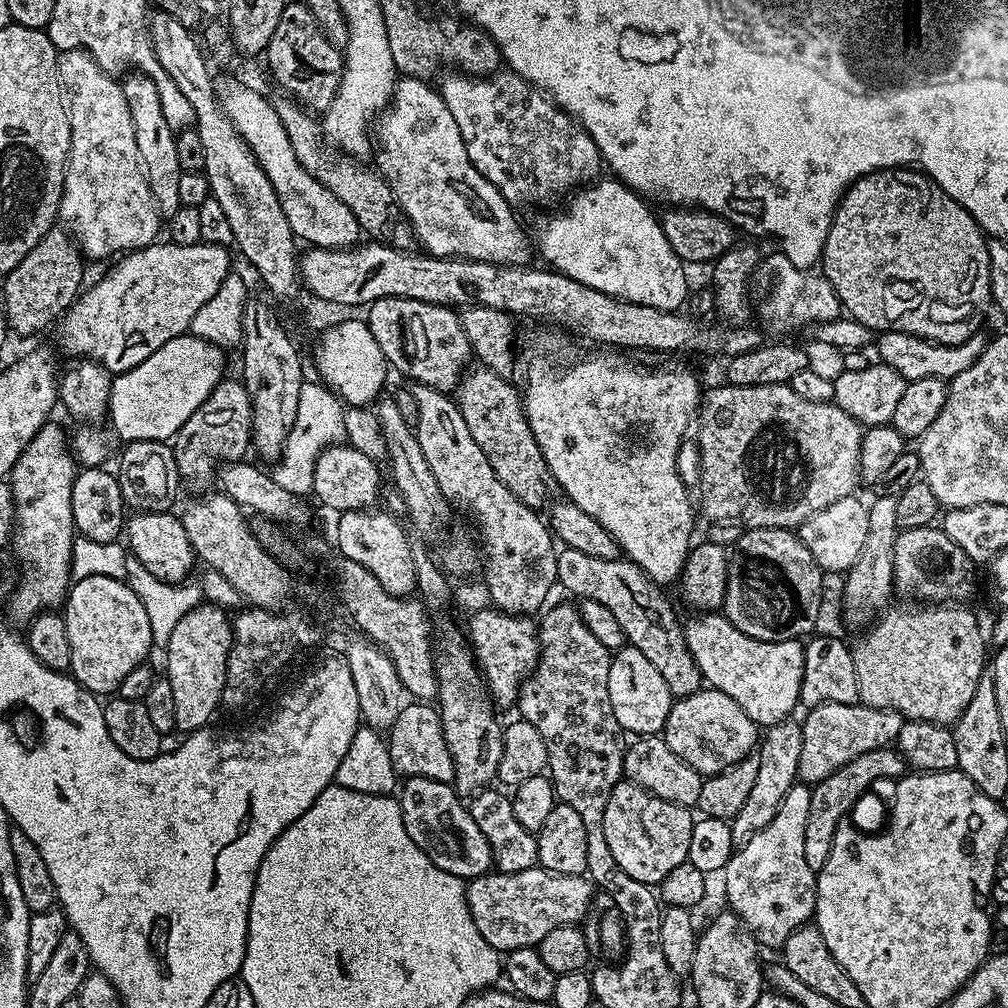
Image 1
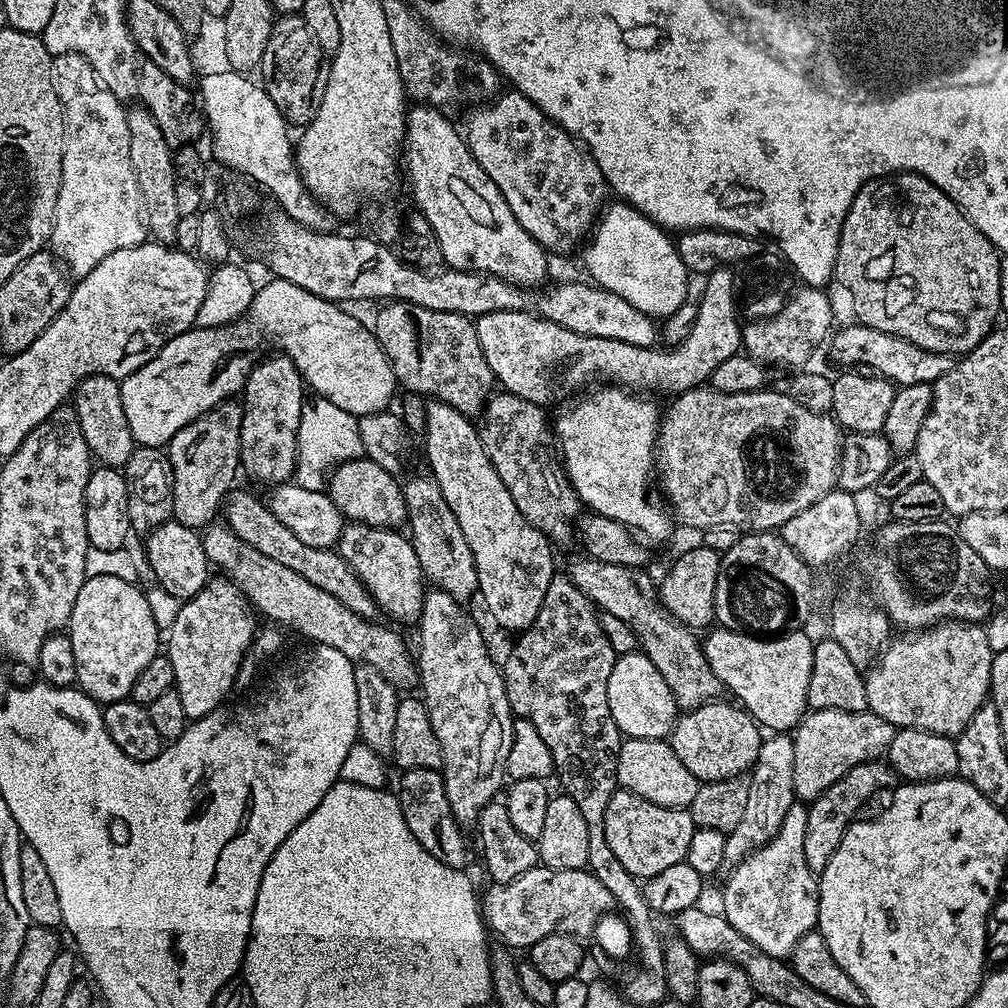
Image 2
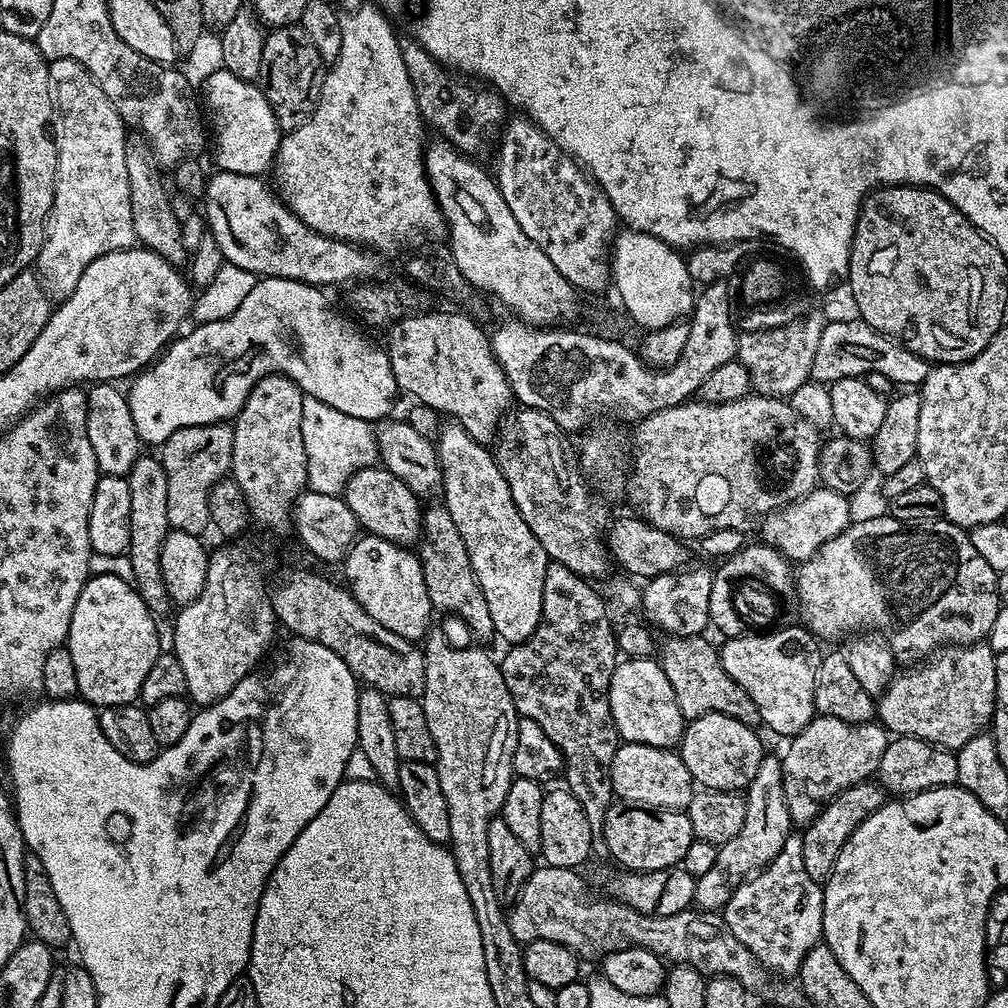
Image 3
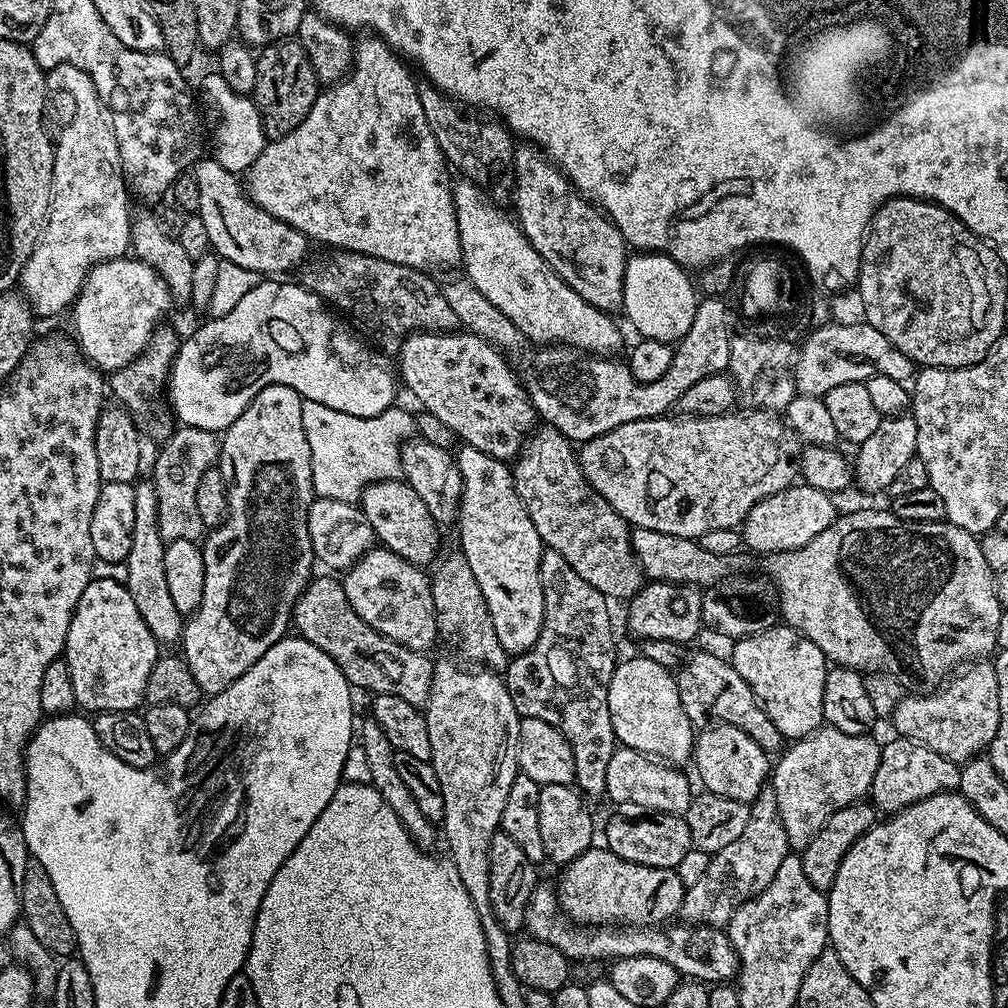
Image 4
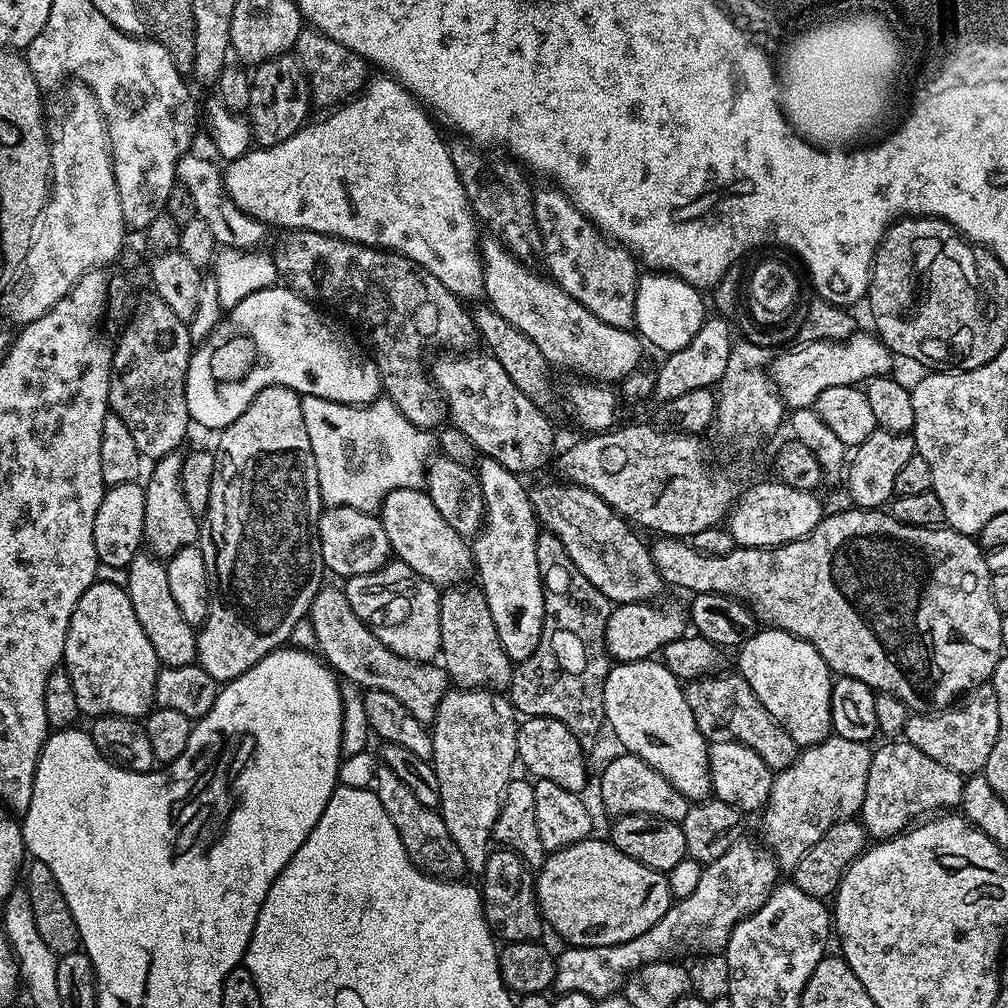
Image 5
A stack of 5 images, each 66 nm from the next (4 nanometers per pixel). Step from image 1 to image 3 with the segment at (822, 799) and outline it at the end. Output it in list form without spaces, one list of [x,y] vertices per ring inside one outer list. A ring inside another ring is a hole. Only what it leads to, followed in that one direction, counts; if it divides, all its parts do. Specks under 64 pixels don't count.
[[[866,779],[861,784],[851,784],[825,804],[822,811],[806,825],[802,832],[802,858],[806,865],[806,874],[821,882],[827,880],[850,834],[854,834],[854,830],[858,830],[858,826],[862,826],[862,822],[866,822],[866,818],[874,814],[874,810],[881,808],[885,799],[885,789],[879,783]]]

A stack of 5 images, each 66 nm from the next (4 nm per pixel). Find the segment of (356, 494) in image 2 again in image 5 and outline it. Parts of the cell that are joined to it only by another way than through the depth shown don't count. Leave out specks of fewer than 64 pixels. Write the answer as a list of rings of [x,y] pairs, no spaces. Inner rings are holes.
[[[399,488],[380,503],[378,517],[389,539],[391,555],[410,570],[437,586],[455,586],[469,579],[474,572],[469,541],[442,518],[438,506],[430,502],[427,491],[420,488]]]

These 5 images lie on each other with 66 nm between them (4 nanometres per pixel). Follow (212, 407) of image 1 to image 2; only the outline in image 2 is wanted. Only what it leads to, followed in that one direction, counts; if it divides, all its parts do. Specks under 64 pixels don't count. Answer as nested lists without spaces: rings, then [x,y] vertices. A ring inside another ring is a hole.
[[[229,398],[194,422],[182,426],[182,430],[178,430],[178,434],[174,434],[174,438],[167,444],[168,461],[174,478],[172,515],[182,526],[203,530],[217,519],[224,497],[237,483],[236,471],[239,473],[242,468],[240,435],[243,417],[243,403]]]

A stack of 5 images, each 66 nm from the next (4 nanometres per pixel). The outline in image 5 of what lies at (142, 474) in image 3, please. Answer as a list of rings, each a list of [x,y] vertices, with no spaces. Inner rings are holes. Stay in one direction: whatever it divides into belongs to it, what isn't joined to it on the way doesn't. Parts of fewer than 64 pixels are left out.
[[[141,550],[128,563],[127,572],[126,591],[130,606],[134,606],[134,615],[138,617],[138,622],[142,622],[142,630],[146,630],[146,638],[150,638],[150,646],[154,646],[154,654],[161,665],[169,668],[193,663],[196,658],[197,629],[186,622],[186,618],[182,618],[182,610],[178,610],[174,597],[170,595],[165,561],[147,550]]]

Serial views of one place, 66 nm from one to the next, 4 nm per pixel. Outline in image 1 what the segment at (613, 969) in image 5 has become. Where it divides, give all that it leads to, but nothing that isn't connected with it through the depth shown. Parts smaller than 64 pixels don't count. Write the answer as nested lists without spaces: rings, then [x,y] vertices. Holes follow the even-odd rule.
[[[789,718],[769,724],[763,729],[762,739],[758,744],[760,761],[758,762],[758,778],[750,789],[750,798],[742,805],[742,810],[730,822],[732,825],[732,843],[739,846],[750,842],[774,814],[778,814],[778,806],[782,806],[782,798],[786,798],[786,790],[798,783],[800,771],[798,770],[798,758],[802,758],[802,730],[801,721]]]

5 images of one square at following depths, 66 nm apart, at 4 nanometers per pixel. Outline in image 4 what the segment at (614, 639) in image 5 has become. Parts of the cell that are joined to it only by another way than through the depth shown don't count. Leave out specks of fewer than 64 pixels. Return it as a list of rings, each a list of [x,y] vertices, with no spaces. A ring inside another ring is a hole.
[[[653,580],[645,583],[640,591],[627,601],[628,628],[637,636],[637,641],[669,640],[681,646],[687,645],[687,640],[695,638],[702,632],[702,592],[701,589],[690,584],[671,584],[665,580]]]

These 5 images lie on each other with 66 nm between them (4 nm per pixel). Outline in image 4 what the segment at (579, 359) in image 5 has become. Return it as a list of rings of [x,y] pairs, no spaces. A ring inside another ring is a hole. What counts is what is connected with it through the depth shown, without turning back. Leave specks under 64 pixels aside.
[[[461,179],[452,189],[454,206],[456,207],[456,217],[458,218],[458,234],[460,235],[460,245],[462,246],[463,275],[474,286],[478,286],[479,292],[487,298],[492,305],[498,306],[518,330],[522,330],[525,341],[536,346],[551,346],[554,344],[568,344],[572,348],[580,348],[583,352],[590,352],[598,356],[611,357],[624,344],[624,336],[620,333],[620,328],[615,324],[613,317],[609,313],[598,310],[598,306],[590,306],[586,298],[581,298],[579,294],[574,294],[558,274],[534,250],[534,246],[525,238],[524,232],[519,225],[496,204],[491,204],[487,200],[485,189],[478,187],[470,180]]]

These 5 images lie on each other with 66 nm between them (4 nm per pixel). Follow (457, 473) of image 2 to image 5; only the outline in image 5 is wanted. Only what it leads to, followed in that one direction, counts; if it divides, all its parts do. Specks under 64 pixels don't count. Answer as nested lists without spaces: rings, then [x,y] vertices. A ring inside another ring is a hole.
[[[484,458],[478,464],[480,490],[484,499],[484,523],[471,541],[472,563],[475,575],[480,575],[478,587],[486,598],[486,606],[490,606],[490,618],[494,618],[494,630],[498,630],[498,638],[502,642],[502,650],[514,662],[530,658],[534,650],[538,650],[538,642],[542,638],[544,625],[544,588],[540,585],[538,570],[538,554],[534,554],[538,521],[536,511],[532,509],[532,497],[529,489],[519,475],[498,462]]]

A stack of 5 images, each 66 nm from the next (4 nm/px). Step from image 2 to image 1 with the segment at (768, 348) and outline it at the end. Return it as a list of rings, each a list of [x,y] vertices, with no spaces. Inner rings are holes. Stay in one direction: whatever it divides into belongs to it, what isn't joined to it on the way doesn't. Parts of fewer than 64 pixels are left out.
[[[779,250],[773,252],[768,264],[776,275],[776,281],[772,284],[772,301],[769,302],[764,316],[774,327],[807,329],[809,326],[830,322],[842,316],[842,303],[827,276],[816,270],[799,268]]]

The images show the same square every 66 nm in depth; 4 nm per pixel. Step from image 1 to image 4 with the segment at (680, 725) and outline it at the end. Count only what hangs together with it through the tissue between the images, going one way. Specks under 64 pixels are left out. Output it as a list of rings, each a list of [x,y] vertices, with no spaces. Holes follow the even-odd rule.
[[[729,724],[705,727],[697,735],[696,744],[692,748],[691,763],[696,764],[696,772],[707,791],[722,794],[722,798],[734,798],[746,805],[758,798],[758,794],[770,780],[769,753],[764,752],[762,746],[758,746],[758,742],[750,738],[750,734]]]

